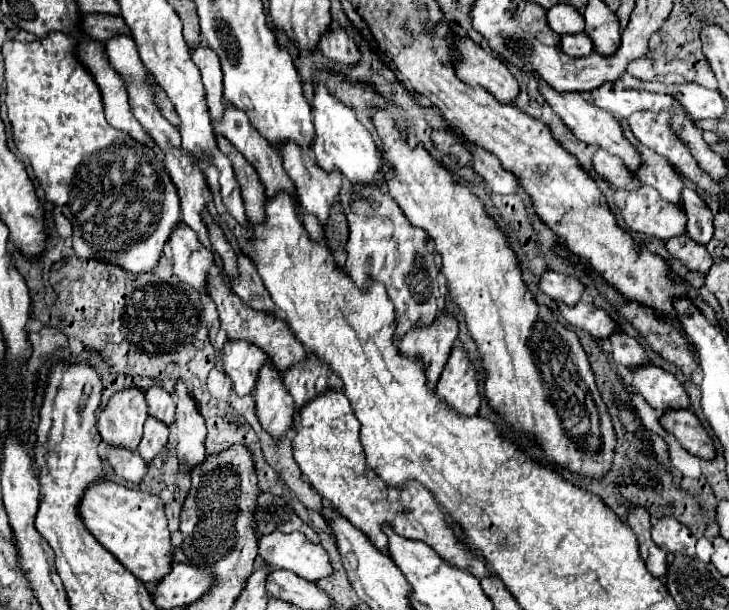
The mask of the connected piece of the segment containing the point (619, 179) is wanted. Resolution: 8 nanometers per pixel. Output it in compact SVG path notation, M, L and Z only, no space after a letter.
M602 148L594 154L594 170L612 186L612 188L622 188L622 190L634 190L634 182L632 182L632 174L626 168L624 174L624 162L614 156L604 152Z

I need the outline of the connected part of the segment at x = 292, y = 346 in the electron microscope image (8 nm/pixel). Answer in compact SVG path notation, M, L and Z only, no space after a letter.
M216 274L216 276L208 276L206 278L206 290L210 294L210 298L214 300L216 308L218 308L218 316L220 316L220 328L228 334L228 340L250 340L252 344L260 346L268 356L270 360L274 362L274 366L280 370L280 372L286 372L292 364L304 360L304 346L300 344L300 340L296 340L294 332L288 328L288 324L274 316L274 314L264 314L264 312L258 312L254 308L250 308L248 304L244 304L234 292L232 288L228 286L228 282L224 282L224 276Z

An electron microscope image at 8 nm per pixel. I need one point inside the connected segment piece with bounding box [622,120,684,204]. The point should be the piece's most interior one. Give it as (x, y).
(656, 171)

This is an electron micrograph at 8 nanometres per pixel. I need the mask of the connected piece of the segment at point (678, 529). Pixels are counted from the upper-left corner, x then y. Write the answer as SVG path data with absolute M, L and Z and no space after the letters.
M664 516L664 518L658 518L654 522L652 540L658 546L666 546L670 554L678 552L678 554L686 554L686 556L696 556L694 554L696 538L674 516Z

